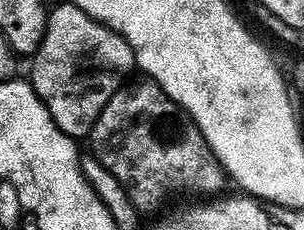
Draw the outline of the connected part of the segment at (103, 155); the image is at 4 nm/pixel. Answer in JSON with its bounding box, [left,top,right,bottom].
[90,82,225,213]

